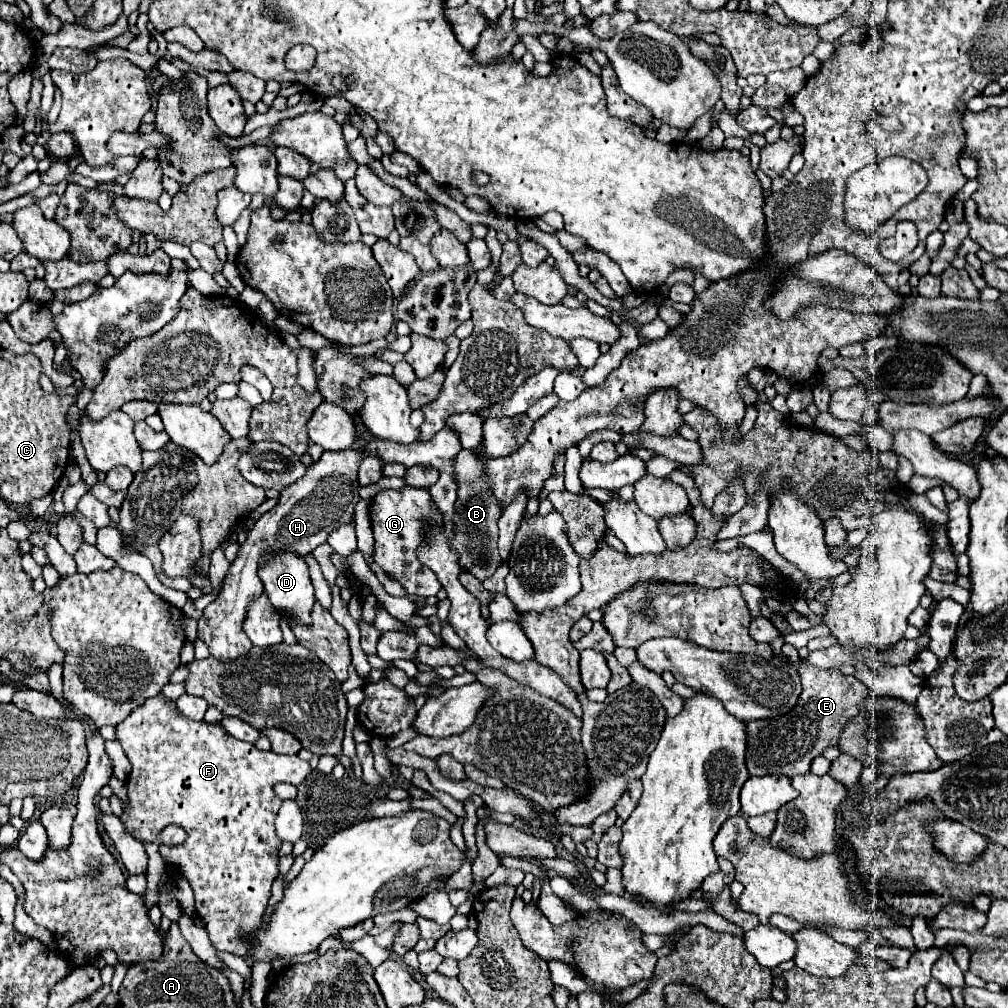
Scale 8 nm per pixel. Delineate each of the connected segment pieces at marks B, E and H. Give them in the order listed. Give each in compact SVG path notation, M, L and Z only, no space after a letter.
M462 449L462 453L458 453L458 457L454 459L456 481L458 481L458 499L456 499L456 513L454 513L452 519L458 527L458 531L456 531L456 537L450 543L460 553L458 565L464 571L474 573L480 581L484 581L502 563L502 559L498 555L498 547L496 547L500 511L498 511L496 499L490 493L486 477L482 475L482 465L484 463L474 455L476 453L470 451L470 449Z
M802 663L798 669L802 693L798 705L780 717L756 719L746 723L746 767L750 775L784 773L786 777L804 775L814 757L822 755L826 747L838 743L838 733L844 723L860 713L862 703L870 691L856 677L842 675L836 669L820 669L812 663Z
M360 449L324 451L318 461L308 465L308 471L302 479L280 493L276 507L266 511L256 521L246 541L240 545L236 559L230 563L220 593L198 619L198 639L208 645L212 657L220 661L234 661L252 649L242 625L250 601L260 597L264 591L264 587L260 587L262 583L258 579L258 569L266 559L274 559L280 553L298 553L300 557L312 553L326 541L330 531L354 521L354 505L360 499L358 465L364 457L366 453Z

